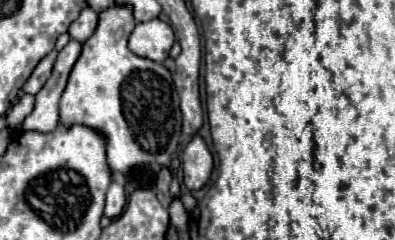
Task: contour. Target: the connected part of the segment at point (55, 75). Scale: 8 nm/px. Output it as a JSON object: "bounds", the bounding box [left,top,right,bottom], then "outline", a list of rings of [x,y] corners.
{"bounds":[21,40,81,132],"outline":[[[69,40],[69,44],[59,52],[53,72],[41,92],[35,96],[35,108],[21,124],[21,130],[37,130],[37,132],[53,132],[59,124],[59,100],[65,90],[69,72],[81,54],[81,44]]]}

